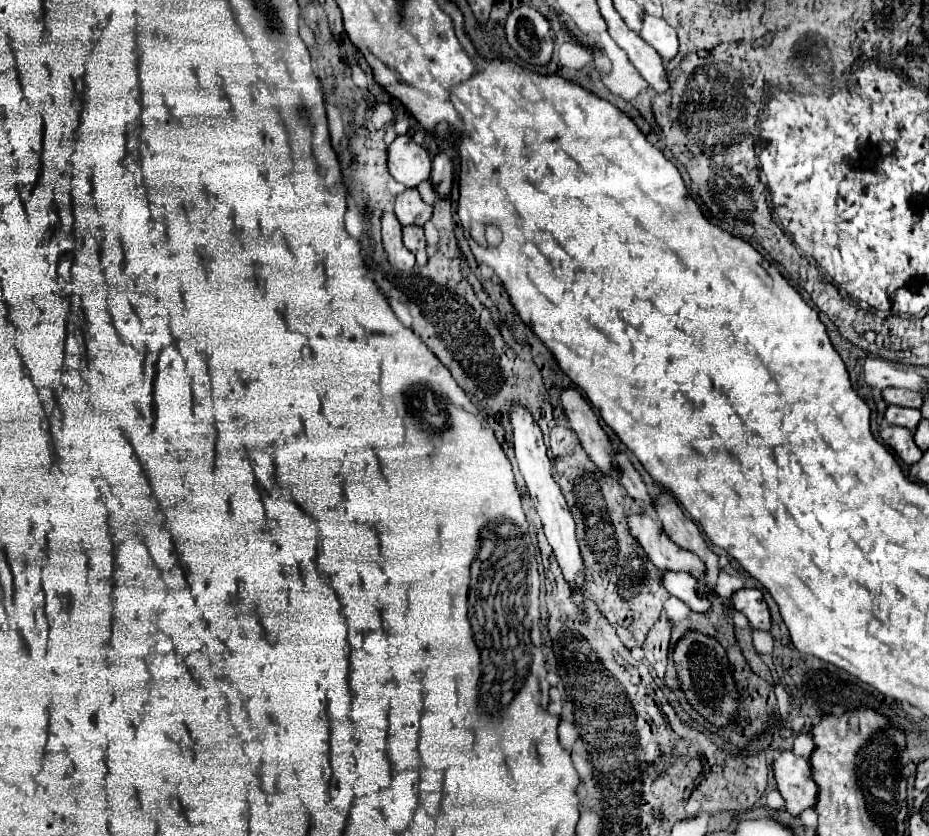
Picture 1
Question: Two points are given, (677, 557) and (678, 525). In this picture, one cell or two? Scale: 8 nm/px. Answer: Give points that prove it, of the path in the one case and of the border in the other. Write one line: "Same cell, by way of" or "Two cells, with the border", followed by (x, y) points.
Two cells, with the border (658, 518), (667, 536), (677, 546), (696, 554), (703, 561), (705, 571), (701, 580)

